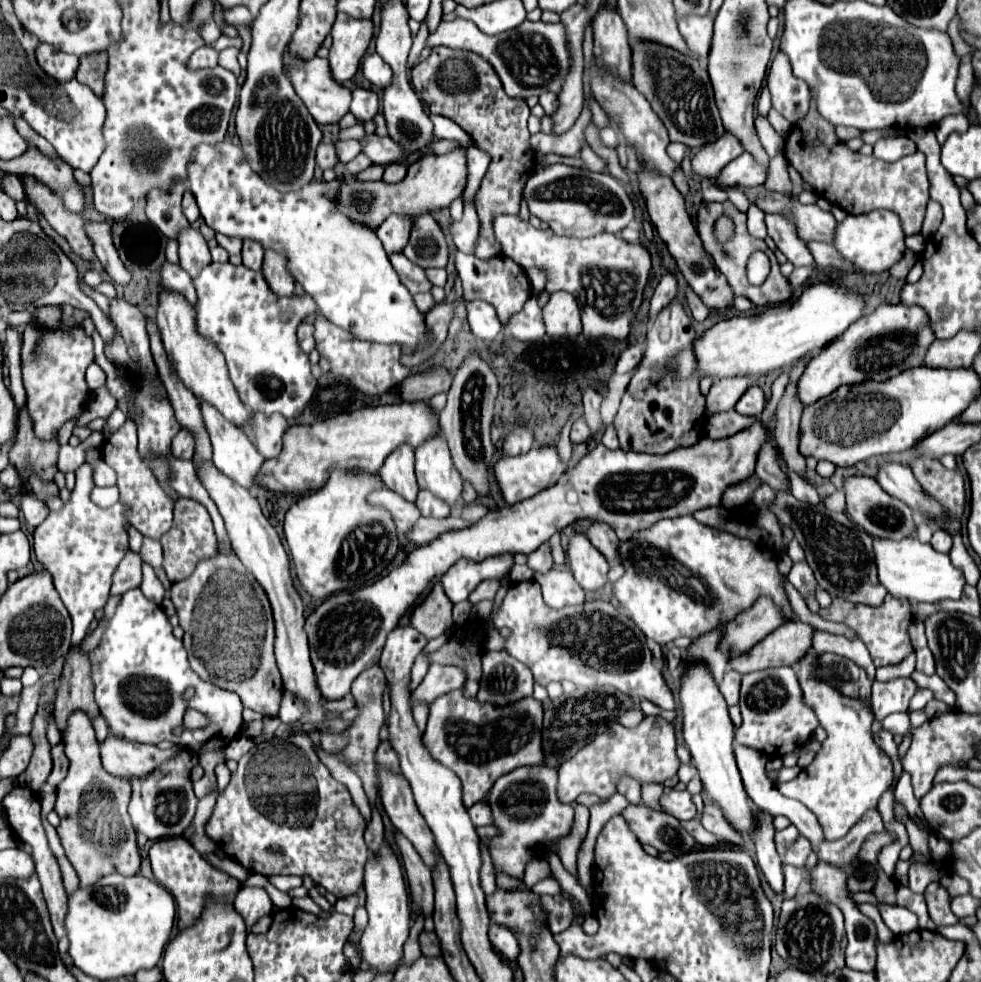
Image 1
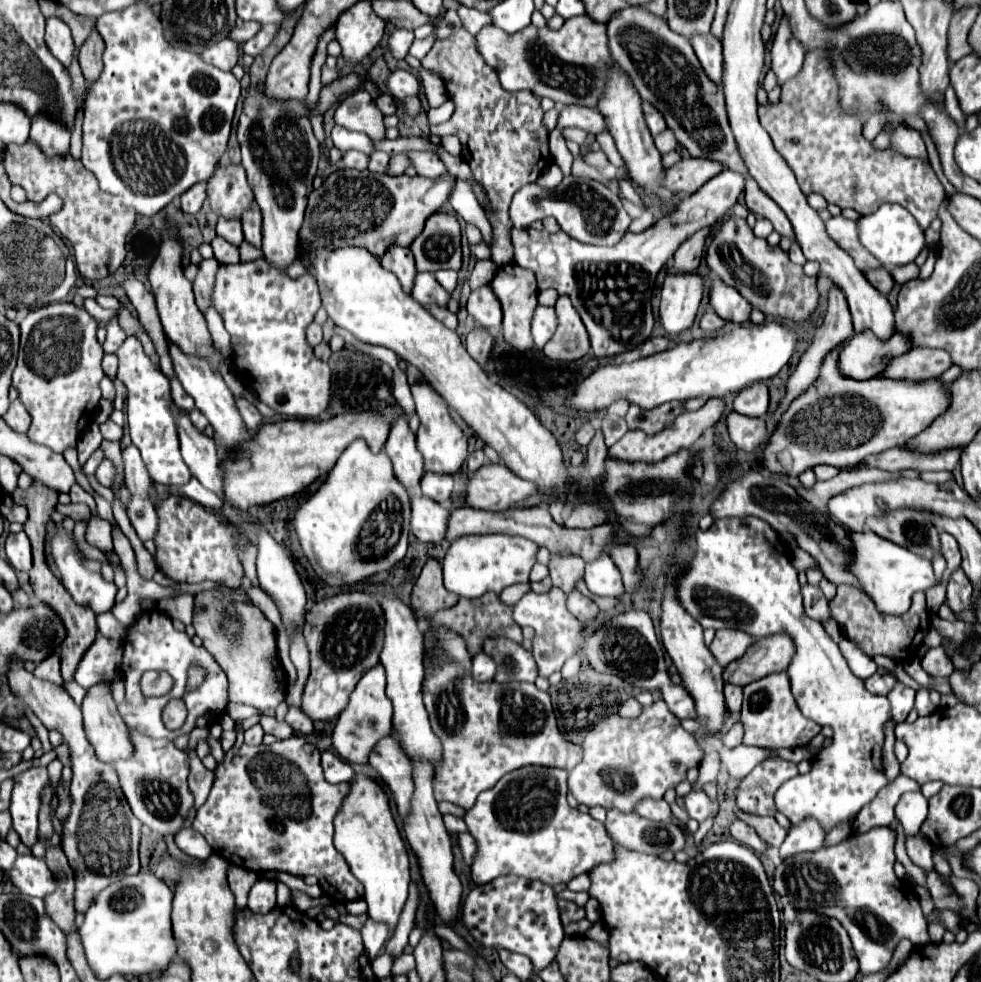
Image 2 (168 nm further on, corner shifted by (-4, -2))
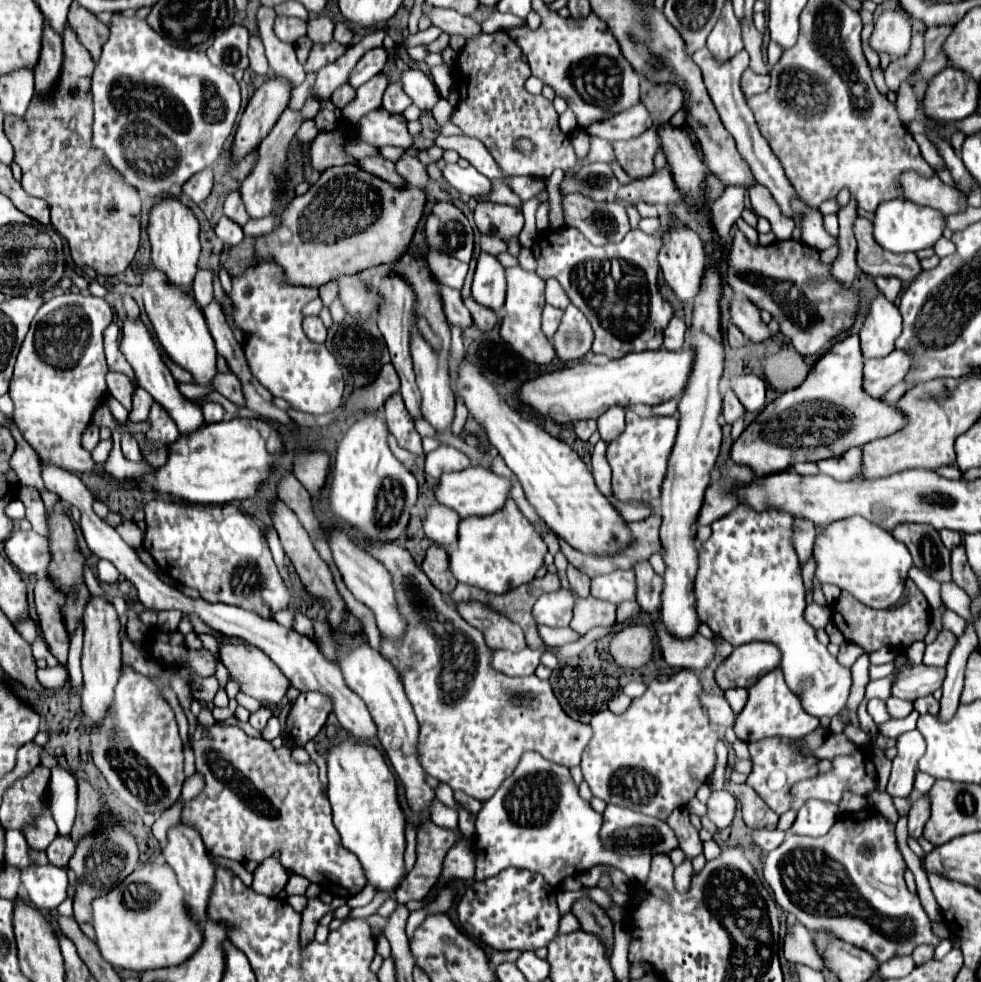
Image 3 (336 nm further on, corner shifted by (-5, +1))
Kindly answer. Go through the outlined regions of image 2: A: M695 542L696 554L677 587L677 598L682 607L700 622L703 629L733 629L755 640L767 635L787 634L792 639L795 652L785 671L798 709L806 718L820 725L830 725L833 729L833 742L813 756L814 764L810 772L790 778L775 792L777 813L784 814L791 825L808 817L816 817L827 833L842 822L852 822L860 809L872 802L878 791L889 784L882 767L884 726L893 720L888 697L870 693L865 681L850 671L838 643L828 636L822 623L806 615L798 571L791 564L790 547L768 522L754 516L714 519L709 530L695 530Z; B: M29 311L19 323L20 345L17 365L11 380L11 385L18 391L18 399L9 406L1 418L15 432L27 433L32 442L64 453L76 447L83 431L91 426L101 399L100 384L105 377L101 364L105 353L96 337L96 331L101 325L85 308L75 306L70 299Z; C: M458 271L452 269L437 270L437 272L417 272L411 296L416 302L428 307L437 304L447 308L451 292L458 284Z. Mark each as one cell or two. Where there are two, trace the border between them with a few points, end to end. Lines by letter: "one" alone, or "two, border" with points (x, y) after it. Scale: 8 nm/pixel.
A: one
B: two, border (19, 398), (20, 403), (30, 418), (27, 432)
C: two, border (434, 273), (433, 277), (450, 292)

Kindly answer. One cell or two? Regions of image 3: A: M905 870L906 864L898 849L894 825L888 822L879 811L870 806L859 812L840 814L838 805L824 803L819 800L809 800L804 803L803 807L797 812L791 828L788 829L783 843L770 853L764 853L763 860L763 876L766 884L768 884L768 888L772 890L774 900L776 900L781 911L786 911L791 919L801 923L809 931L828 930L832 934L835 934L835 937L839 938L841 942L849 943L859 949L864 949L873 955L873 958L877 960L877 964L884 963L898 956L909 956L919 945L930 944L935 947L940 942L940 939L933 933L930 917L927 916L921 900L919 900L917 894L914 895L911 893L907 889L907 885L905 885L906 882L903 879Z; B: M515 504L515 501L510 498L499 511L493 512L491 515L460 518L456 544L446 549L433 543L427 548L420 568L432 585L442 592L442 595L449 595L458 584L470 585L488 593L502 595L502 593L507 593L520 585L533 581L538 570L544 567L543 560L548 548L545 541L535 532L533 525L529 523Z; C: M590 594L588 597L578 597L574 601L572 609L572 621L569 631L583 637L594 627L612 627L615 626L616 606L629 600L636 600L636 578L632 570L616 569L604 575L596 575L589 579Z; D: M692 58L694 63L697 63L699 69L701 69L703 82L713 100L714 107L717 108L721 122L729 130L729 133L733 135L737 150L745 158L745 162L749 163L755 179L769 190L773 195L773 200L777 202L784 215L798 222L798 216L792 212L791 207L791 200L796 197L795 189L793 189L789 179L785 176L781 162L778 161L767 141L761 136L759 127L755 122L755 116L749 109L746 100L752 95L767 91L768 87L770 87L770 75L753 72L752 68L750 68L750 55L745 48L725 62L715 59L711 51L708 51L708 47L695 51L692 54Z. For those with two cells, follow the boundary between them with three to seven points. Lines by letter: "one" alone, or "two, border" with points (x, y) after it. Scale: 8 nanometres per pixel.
A: two, border (840, 814), (827, 832), (821, 836), (812, 837), (787, 834)
B: two, border (448, 549), (448, 568), (458, 583)
C: two, border (590, 595), (602, 600), (608, 600), (615, 606)
D: two, border (749, 68), (740, 78), (740, 88), (746, 97)

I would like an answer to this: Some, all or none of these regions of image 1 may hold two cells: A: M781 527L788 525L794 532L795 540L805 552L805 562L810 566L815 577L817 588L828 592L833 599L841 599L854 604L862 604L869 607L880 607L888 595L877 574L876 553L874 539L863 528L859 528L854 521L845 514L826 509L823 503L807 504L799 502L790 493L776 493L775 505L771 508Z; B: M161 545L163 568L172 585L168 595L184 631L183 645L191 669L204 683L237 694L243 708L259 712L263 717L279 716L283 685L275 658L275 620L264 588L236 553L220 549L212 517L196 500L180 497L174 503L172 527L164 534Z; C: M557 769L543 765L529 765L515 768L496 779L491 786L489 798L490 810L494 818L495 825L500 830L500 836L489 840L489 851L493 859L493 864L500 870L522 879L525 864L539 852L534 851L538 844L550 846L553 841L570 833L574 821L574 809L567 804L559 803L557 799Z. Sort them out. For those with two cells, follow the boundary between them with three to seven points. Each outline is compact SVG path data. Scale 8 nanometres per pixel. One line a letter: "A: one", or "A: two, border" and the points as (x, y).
A: one
B: two, border (218, 546), (213, 555), (203, 557), (186, 577), (171, 584)
C: one

